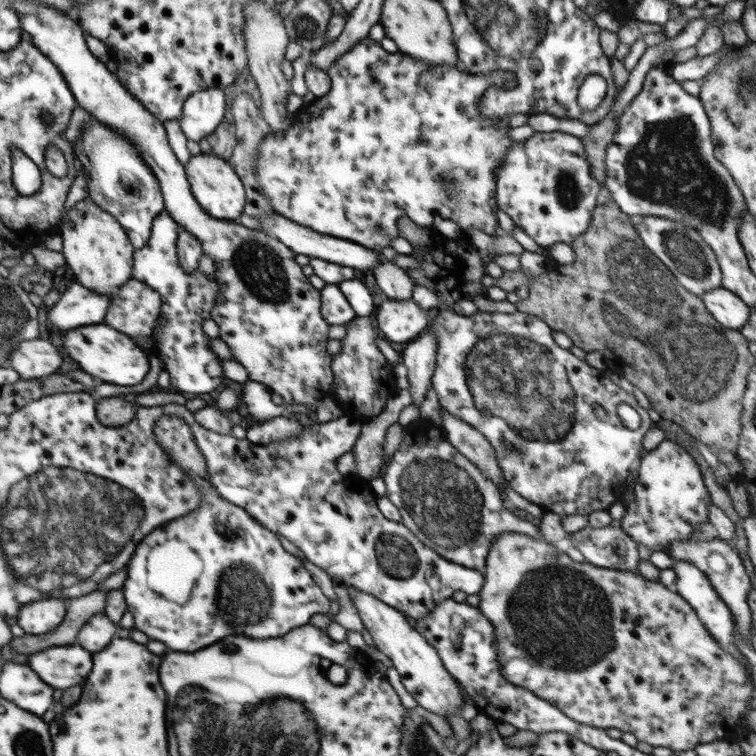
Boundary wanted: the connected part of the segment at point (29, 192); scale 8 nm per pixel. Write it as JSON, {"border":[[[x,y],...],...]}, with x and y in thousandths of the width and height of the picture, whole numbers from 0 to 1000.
{"border":[[[16,196],[16,220],[21,253],[32,261],[48,258],[54,249],[54,226],[50,220],[32,206],[24,196]]]}

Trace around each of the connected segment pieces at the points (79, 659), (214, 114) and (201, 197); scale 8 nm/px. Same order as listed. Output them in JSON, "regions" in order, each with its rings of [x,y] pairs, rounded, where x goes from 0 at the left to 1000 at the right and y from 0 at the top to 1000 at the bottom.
{"regions":[[[[71,853],[38,866],[37,878],[58,902],[87,913],[114,899],[122,886],[122,865],[106,853]]],[[[283,116],[251,124],[237,159],[247,185],[265,189],[286,173],[299,151],[296,118]]],[[[266,202],[261,206],[253,206],[243,222],[257,265],[279,287],[307,292],[321,282],[325,263],[323,246],[302,210],[296,212],[286,204]]]]}

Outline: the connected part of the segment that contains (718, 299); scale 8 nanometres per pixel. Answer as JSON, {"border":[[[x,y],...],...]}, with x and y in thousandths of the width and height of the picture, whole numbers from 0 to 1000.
{"border":[[[955,378],[926,393],[937,413],[960,434],[978,438],[989,426],[995,407],[967,384]]]}

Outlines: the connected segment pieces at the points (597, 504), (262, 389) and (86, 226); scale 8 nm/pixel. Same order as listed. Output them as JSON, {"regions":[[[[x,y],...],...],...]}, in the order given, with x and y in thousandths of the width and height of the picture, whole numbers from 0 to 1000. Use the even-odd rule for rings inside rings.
{"regions":[[[[583,407],[563,437],[573,439],[578,447],[577,484],[570,513],[577,517],[581,537],[632,567],[646,581],[671,640],[690,659],[712,667],[721,677],[742,684],[755,680],[772,683],[790,675],[804,676],[821,661],[835,630],[836,615],[852,599],[851,579],[866,565],[856,542],[844,534],[836,520],[802,500],[796,489],[738,458],[731,448],[733,437],[702,415],[688,411],[677,415],[631,411],[615,418]],[[786,534],[802,542],[796,556],[786,546]],[[819,534],[831,534],[843,542],[848,550],[844,567],[833,569],[823,562],[815,546]],[[735,574],[741,585],[725,585],[725,579],[735,579]]],[[[321,505],[319,521],[331,550],[344,560],[369,552],[380,544],[374,536],[368,537],[360,532],[358,516],[345,505]]],[[[116,261],[98,270],[79,296],[83,315],[86,348],[95,356],[102,372],[116,384],[151,393],[152,384],[175,368],[176,336],[180,328],[172,320],[167,306],[148,286],[135,278]]]]}

